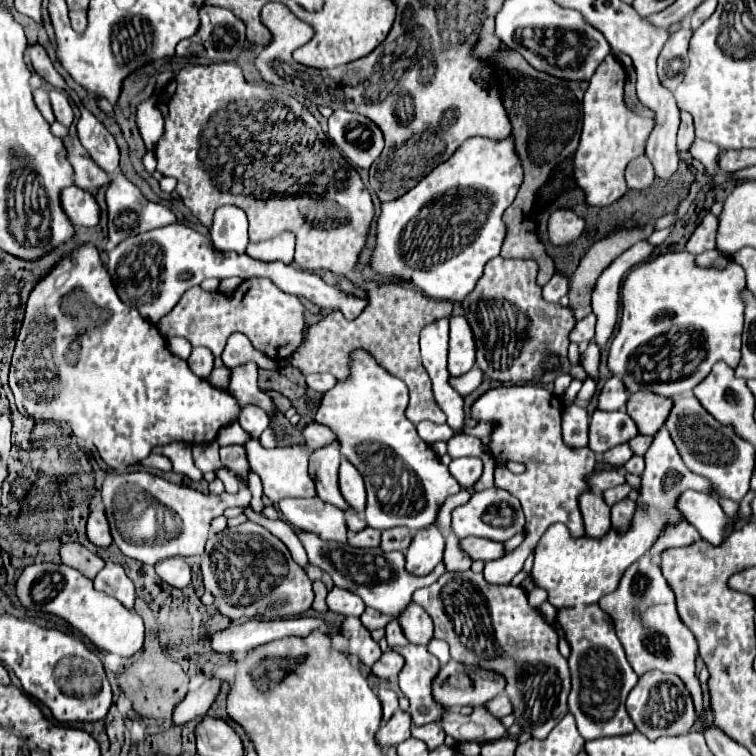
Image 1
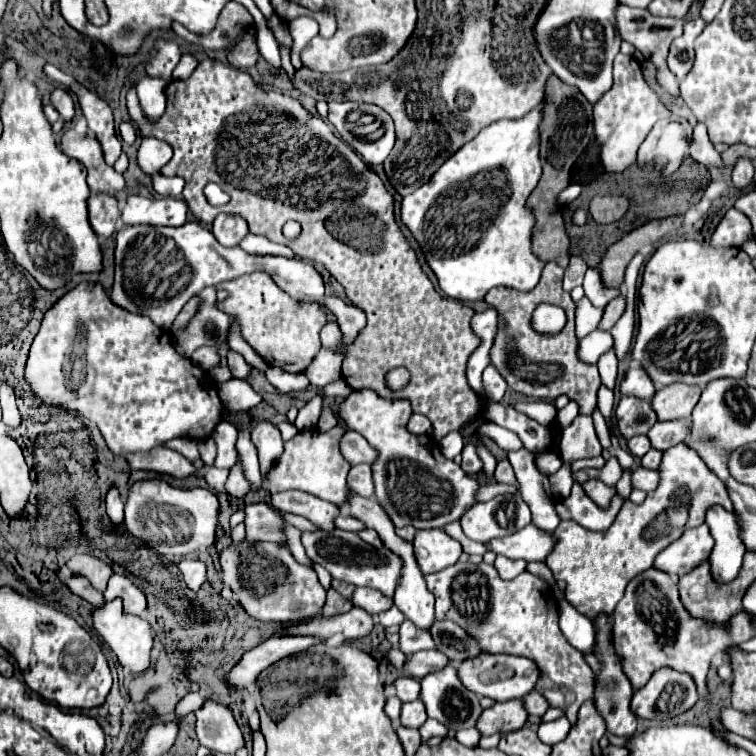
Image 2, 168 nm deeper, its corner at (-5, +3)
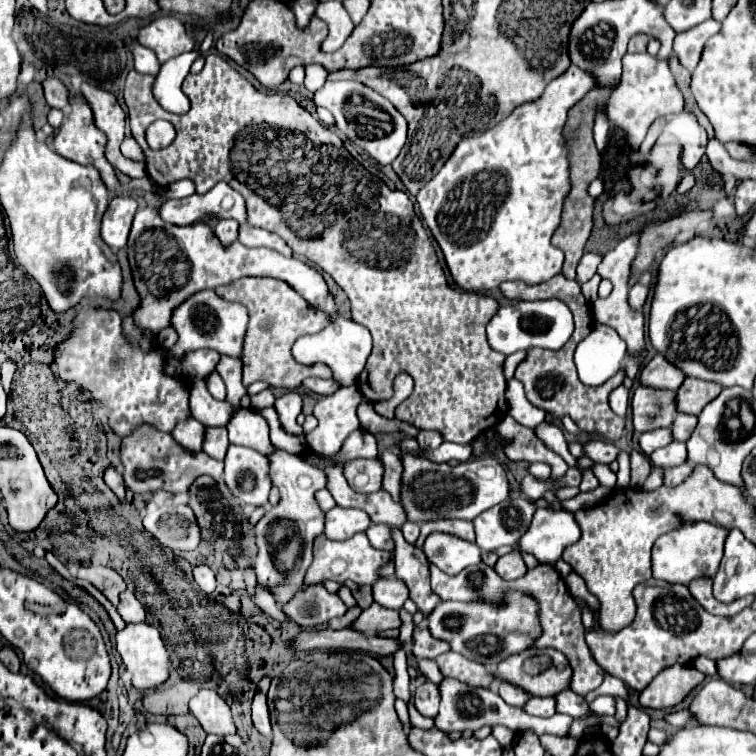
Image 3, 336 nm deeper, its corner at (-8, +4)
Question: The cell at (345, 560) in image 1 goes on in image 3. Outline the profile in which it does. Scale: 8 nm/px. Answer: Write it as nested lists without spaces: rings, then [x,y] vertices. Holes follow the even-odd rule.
[[[364,532],[354,534],[352,538],[346,540],[328,540],[324,536],[318,536],[314,540],[314,562],[308,568],[304,582],[312,584],[312,582],[322,582],[322,580],[334,580],[334,582],[346,582],[346,580],[354,580],[356,584],[374,584],[380,574],[378,570],[388,564],[392,558],[390,552],[384,550],[376,550],[368,544],[368,538]]]

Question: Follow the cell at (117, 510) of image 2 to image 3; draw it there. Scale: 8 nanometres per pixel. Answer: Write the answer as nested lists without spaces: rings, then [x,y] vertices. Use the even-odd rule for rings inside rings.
[[[108,468],[106,474],[104,474],[104,482],[106,486],[116,494],[116,498],[124,500],[124,494],[126,494],[126,486],[124,486],[124,480],[122,480],[122,474],[116,470],[116,468]]]

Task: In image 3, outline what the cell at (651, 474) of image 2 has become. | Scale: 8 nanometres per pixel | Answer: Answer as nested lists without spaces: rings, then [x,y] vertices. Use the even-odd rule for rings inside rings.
[[[680,464],[676,468],[664,470],[664,486],[678,486],[692,472],[690,464]]]

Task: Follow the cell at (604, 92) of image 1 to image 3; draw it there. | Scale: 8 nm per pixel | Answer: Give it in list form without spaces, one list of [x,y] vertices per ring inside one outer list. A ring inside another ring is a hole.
[[[626,54],[622,58],[622,80],[614,88],[614,92],[608,98],[608,118],[614,126],[624,130],[630,150],[638,150],[650,124],[666,114],[678,114],[684,110],[684,100],[680,90],[676,88],[676,82],[670,74],[666,60],[656,60],[650,54]]]

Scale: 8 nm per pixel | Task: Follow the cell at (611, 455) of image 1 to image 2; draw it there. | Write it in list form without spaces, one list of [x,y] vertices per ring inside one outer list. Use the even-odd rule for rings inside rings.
[[[639,435],[639,437],[633,437],[627,441],[627,447],[629,451],[635,455],[635,457],[643,457],[649,449],[651,449],[651,443],[649,443],[649,437],[647,435]]]

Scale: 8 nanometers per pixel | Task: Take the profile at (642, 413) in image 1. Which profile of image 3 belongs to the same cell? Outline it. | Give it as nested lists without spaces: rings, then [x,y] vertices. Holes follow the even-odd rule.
[[[686,378],[676,392],[676,408],[684,414],[700,414],[700,410],[720,394],[720,390],[722,386],[716,382]]]

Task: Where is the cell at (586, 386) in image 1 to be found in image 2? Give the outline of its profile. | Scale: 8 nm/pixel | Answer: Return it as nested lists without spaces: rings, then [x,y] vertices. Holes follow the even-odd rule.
[[[598,407],[595,409],[592,415],[592,419],[594,422],[595,430],[597,436],[600,440],[600,443],[604,449],[608,449],[611,447],[610,433],[607,427],[606,421],[599,411]]]

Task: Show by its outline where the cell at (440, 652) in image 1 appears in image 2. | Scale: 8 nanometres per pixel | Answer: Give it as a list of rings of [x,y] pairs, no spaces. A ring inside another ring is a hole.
[[[435,621],[429,631],[435,639],[435,647],[455,663],[483,653],[477,639],[473,639],[453,621]]]

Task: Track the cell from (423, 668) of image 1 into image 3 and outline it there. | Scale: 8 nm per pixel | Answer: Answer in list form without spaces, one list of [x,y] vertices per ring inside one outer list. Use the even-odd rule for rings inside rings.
[[[444,678],[442,684],[438,686],[440,690],[440,712],[434,718],[436,720],[436,728],[442,732],[452,732],[452,730],[478,730],[482,726],[494,726],[494,724],[502,724],[508,726],[514,732],[526,732],[532,730],[538,736],[540,734],[558,734],[558,736],[566,736],[568,726],[572,722],[570,716],[566,714],[554,714],[552,718],[536,718],[536,716],[528,716],[524,714],[522,708],[512,708],[508,704],[502,702],[502,698],[490,690],[490,688],[472,688],[468,684],[462,684],[454,678]]]

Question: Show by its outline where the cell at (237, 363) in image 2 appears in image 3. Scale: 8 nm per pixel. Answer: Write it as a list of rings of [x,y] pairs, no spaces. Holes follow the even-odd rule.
[[[202,290],[200,294],[188,298],[188,302],[182,302],[176,308],[176,314],[172,314],[172,326],[178,330],[178,340],[170,348],[172,356],[174,352],[184,358],[188,350],[200,350],[200,348],[212,348],[220,354],[242,358],[242,342],[244,332],[248,324],[248,312],[240,302],[228,302],[216,296],[214,290]]]

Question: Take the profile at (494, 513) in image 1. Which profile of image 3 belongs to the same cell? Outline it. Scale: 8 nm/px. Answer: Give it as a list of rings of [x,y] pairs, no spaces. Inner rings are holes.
[[[510,498],[484,510],[474,518],[476,544],[482,550],[496,550],[506,544],[516,546],[524,530],[528,530],[534,512],[542,506],[542,500],[530,502],[526,498]]]

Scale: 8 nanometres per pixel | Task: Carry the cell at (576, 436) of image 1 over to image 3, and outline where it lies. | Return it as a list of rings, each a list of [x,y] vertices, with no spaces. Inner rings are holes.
[[[588,440],[582,444],[582,450],[586,458],[602,464],[610,464],[612,460],[616,460],[616,454],[618,454],[618,448],[606,440]]]

